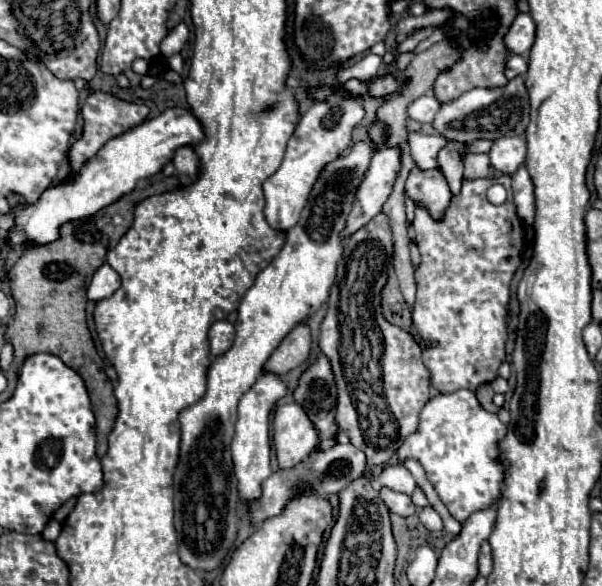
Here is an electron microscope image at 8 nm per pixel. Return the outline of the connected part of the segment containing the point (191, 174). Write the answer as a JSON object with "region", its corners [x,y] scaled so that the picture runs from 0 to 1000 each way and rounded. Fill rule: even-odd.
{"region":[[[304,247],[287,261],[284,278],[294,288],[294,302],[301,316],[317,316],[331,302],[331,271],[317,247]]]}

